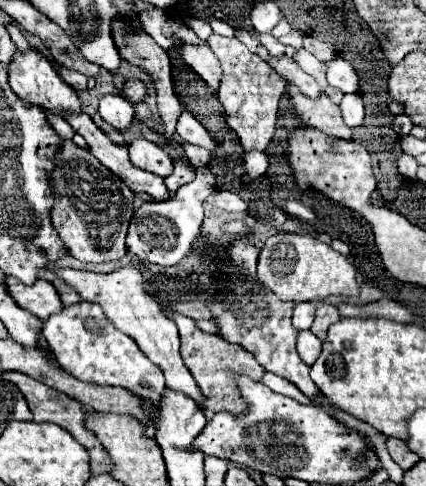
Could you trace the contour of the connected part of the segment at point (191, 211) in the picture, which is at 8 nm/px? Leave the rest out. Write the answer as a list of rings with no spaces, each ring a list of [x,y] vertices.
[[[209,167],[197,169],[195,181],[183,185],[177,195],[169,201],[149,201],[143,203],[129,225],[127,233],[127,249],[135,253],[141,261],[157,263],[163,267],[177,265],[193,251],[193,243],[199,235],[203,221],[203,201],[215,191],[215,175]]]

